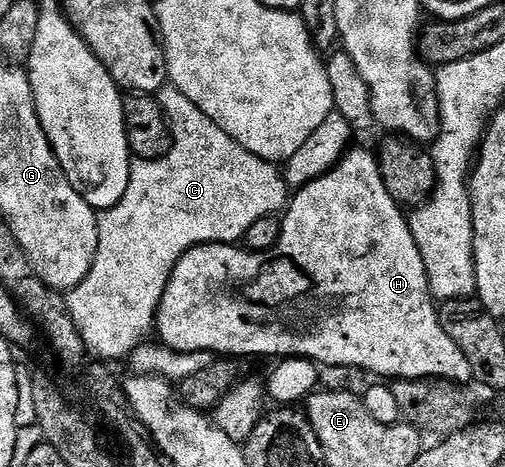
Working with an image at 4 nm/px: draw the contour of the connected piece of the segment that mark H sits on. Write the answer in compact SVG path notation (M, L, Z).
M355 147L347 150L329 171L300 188L290 198L283 212L285 220L281 223L281 232L277 235L277 248L274 251L257 251L252 255L249 251L240 251L240 246L228 243L204 243L198 247L192 247L175 265L175 269L171 273L171 281L167 281L167 289L163 293L161 304L157 310L156 338L170 350L182 351L184 354L211 351L217 357L293 356L310 359L316 364L324 366L355 366L368 372L370 376L380 377L385 381L450 379L452 383L470 382L473 379L473 370L463 349L459 349L459 345L455 345L455 341L451 341L451 337L447 337L447 333L443 329L438 304L429 291L427 269L423 265L419 245L415 245L415 237L409 228L406 212L400 204L392 199L391 194L387 193L387 186L380 175L378 156L373 151L371 153L364 151L361 147Z

